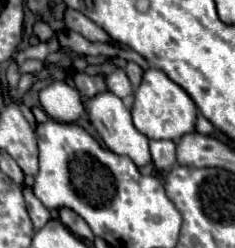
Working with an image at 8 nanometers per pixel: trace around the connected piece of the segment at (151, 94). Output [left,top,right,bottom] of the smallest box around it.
[131,68,197,142]

